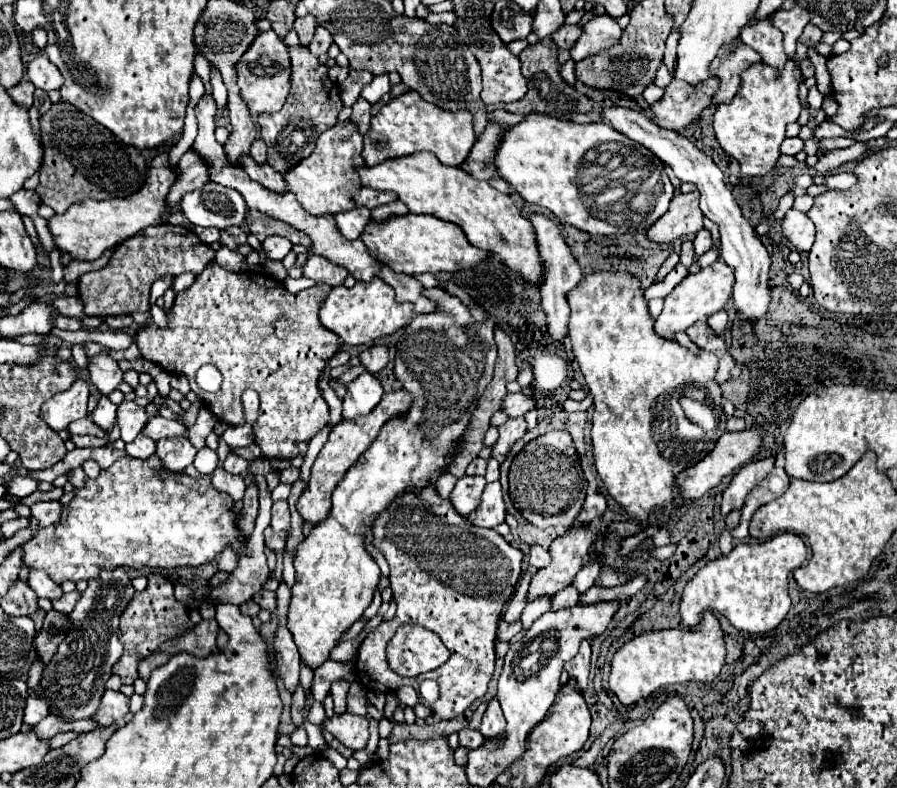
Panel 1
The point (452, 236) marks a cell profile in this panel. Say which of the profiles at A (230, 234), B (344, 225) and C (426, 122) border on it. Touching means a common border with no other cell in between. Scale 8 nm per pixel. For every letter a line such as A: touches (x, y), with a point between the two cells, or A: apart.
A: apart
B: touches (364, 228)
C: apart

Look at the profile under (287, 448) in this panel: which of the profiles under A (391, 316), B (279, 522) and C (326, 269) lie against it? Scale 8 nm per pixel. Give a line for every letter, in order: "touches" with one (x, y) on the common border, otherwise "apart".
A: touches (323, 324)
B: apart
C: touches (325, 284)

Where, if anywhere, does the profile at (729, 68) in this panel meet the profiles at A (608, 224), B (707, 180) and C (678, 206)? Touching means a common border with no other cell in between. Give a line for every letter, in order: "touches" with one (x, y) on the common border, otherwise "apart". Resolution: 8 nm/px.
A: apart
B: apart
C: apart

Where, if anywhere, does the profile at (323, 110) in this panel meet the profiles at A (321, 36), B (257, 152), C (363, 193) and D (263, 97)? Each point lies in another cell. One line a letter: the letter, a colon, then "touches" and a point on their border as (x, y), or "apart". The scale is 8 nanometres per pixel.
A: touches (312, 52)
B: touches (265, 146)
C: touches (313, 147)
D: touches (289, 89)

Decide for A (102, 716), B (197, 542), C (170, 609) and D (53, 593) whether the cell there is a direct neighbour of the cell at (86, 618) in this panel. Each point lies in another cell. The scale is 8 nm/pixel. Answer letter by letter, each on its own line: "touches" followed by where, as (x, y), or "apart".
A: touches (99, 703)
B: touches (105, 569)
C: touches (118, 632)
D: apart

